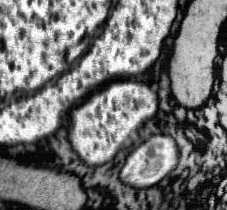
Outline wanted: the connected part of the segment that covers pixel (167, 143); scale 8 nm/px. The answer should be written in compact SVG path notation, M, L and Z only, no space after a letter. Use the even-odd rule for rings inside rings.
M152 135L138 145L120 169L120 181L134 189L154 187L178 165L178 145L168 135Z

